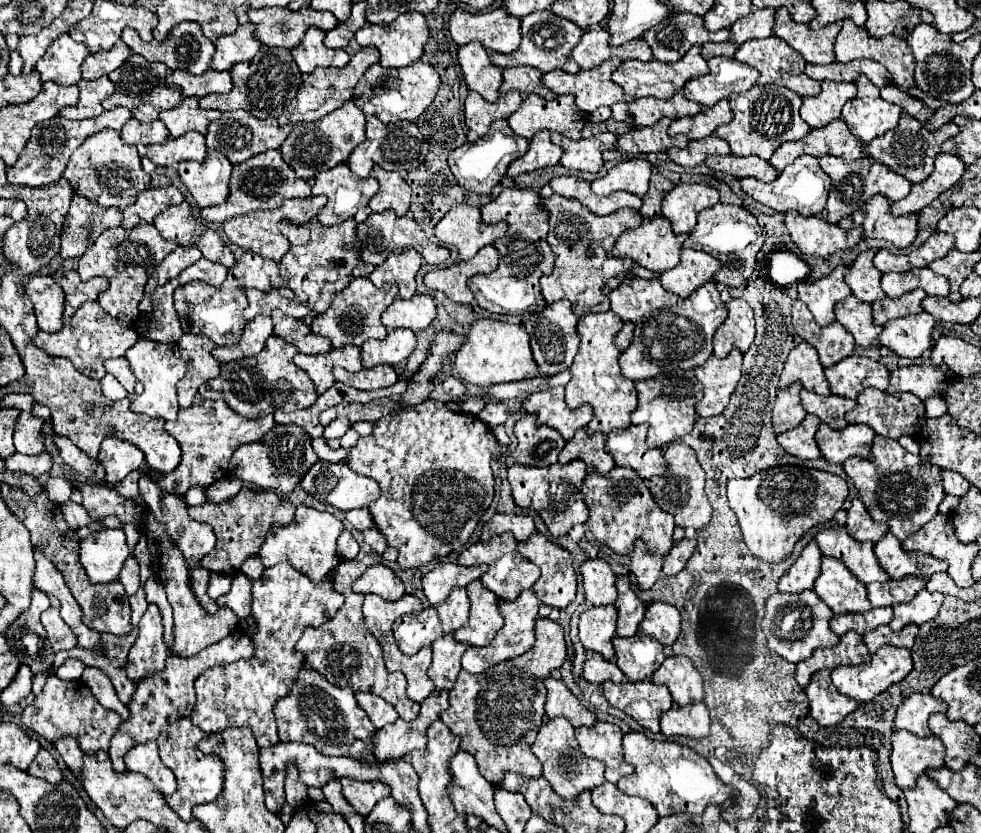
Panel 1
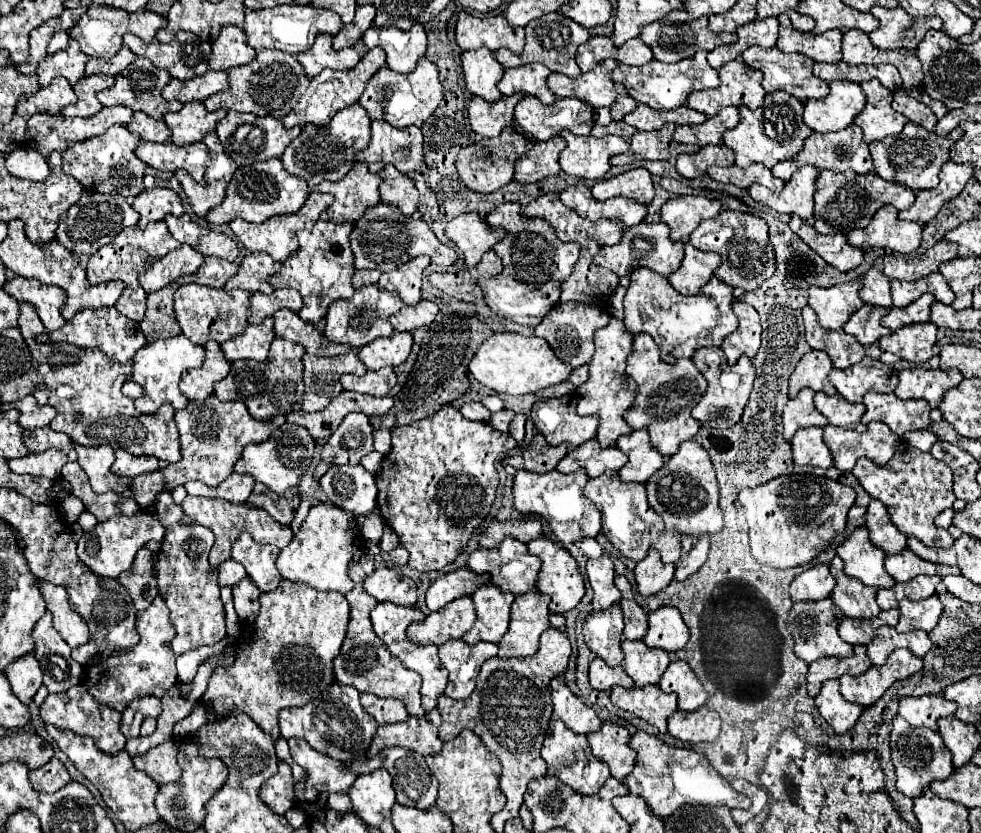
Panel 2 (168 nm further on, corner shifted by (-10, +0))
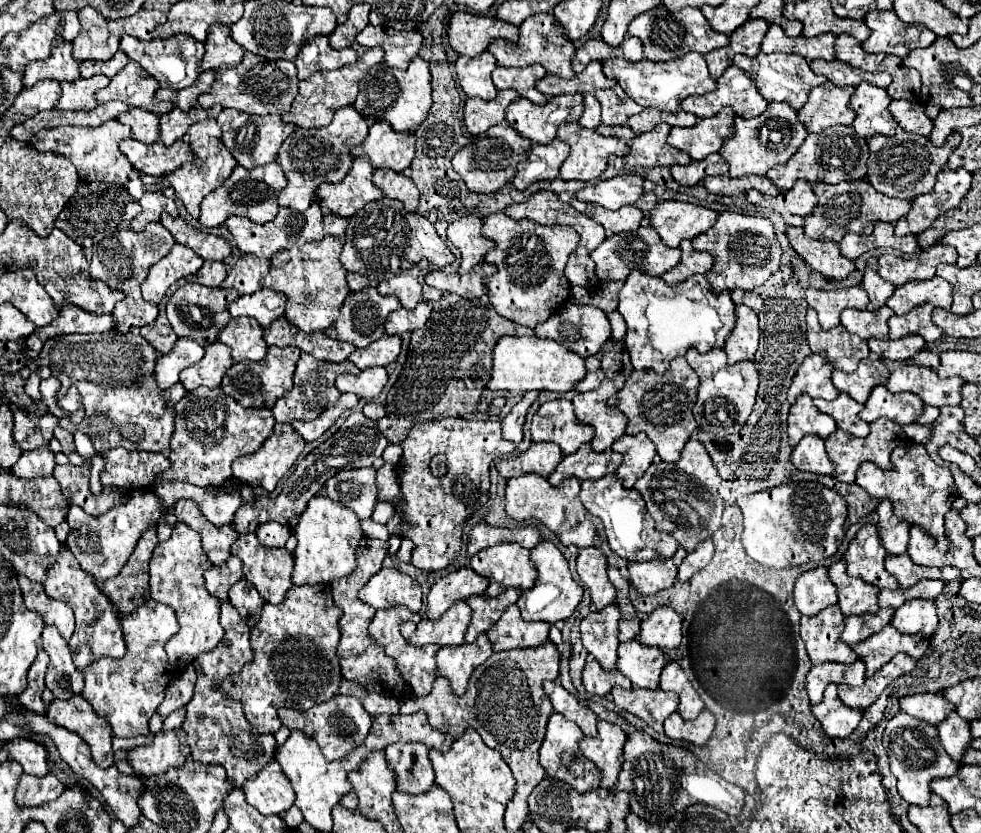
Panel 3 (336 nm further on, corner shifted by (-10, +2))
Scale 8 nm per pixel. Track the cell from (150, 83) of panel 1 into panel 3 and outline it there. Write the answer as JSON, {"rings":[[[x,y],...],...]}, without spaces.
{"rings":[[[127,62],[127,66],[111,78],[111,82],[97,92],[95,100],[99,104],[109,100],[121,100],[129,106],[145,108],[157,116],[171,112],[173,106],[169,102],[161,102],[155,98],[155,90],[159,88],[159,82],[149,76],[139,64]]]}

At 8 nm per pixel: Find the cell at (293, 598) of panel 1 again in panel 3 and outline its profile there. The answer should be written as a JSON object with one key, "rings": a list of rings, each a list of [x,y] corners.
{"rings":[[[305,584],[293,586],[287,592],[287,598],[281,604],[265,604],[261,620],[251,630],[251,648],[255,652],[253,662],[249,662],[239,674],[229,676],[223,680],[223,692],[243,704],[245,718],[261,732],[273,734],[281,728],[277,718],[279,708],[295,708],[295,710],[309,710],[315,704],[321,704],[335,696],[341,670],[337,660],[337,644],[339,644],[339,608],[333,604],[329,584]]]}

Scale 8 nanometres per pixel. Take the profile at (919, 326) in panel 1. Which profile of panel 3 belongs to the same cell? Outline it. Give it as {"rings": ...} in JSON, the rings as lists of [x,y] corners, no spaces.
{"rings":[[[905,336],[901,340],[877,340],[877,338],[869,338],[867,340],[869,350],[875,352],[881,358],[887,360],[909,360],[913,358],[919,350],[923,350],[925,342],[921,336]]]}

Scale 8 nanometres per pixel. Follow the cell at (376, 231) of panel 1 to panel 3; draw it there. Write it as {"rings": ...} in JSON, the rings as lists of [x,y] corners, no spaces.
{"rings":[[[383,196],[381,200],[367,204],[363,210],[349,218],[349,226],[345,230],[345,246],[339,256],[345,270],[367,276],[369,280],[389,280],[391,276],[409,270],[423,258],[437,266],[455,262],[453,252],[433,230],[433,224],[415,212],[407,212],[401,202]]]}

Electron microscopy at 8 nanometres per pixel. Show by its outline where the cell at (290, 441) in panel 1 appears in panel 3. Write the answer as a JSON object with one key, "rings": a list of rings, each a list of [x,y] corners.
{"rings":[[[275,424],[273,434],[265,440],[265,444],[261,446],[259,452],[249,454],[249,456],[239,456],[233,462],[233,476],[237,480],[243,480],[243,482],[251,484],[251,486],[259,486],[259,488],[265,488],[267,492],[273,492],[277,482],[283,478],[283,474],[301,456],[303,448],[305,448],[305,440],[293,430],[293,426],[289,426],[289,424]]]}

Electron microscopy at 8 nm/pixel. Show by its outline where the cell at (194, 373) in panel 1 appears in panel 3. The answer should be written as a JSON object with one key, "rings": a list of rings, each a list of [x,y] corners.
{"rings":[[[213,342],[205,348],[203,360],[197,364],[185,368],[181,372],[181,384],[187,390],[195,390],[199,386],[209,386],[215,388],[221,384],[225,372],[231,368],[231,348],[227,348],[221,342]]]}

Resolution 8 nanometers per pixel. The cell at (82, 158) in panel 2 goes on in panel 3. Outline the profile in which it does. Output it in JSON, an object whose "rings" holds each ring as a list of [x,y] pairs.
{"rings":[[[117,120],[105,122],[99,128],[79,128],[79,126],[61,126],[55,130],[37,132],[31,138],[31,146],[41,152],[55,152],[71,160],[77,168],[77,174],[83,182],[111,182],[111,184],[125,184],[129,180],[129,172],[133,170],[131,162],[119,150],[119,142],[129,138],[131,132],[125,124]]]}

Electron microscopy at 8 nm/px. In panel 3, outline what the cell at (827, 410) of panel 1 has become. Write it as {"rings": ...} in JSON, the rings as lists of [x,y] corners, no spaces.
{"rings":[[[839,394],[831,402],[821,400],[821,398],[815,398],[813,402],[819,412],[829,414],[837,422],[837,428],[841,428],[853,436],[859,436],[859,438],[869,434],[869,424],[859,418],[859,412],[863,410],[863,406],[859,402],[855,402],[853,398],[849,398],[847,394]]]}

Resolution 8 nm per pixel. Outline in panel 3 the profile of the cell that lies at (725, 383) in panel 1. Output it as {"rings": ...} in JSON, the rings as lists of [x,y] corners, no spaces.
{"rings":[[[713,348],[707,354],[699,354],[697,350],[689,350],[685,354],[687,364],[697,372],[699,376],[699,386],[697,386],[697,402],[693,408],[693,416],[699,424],[701,430],[713,432],[719,436],[725,434],[735,434],[739,432],[755,404],[755,394],[757,394],[757,370],[755,364],[749,360],[737,362],[733,366],[727,364],[727,354],[723,348]]]}

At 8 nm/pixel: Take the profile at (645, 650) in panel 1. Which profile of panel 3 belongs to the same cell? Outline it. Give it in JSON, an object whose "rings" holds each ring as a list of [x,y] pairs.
{"rings":[[[639,640],[619,644],[617,670],[621,670],[621,674],[633,682],[633,686],[655,690],[659,686],[659,674],[665,664],[665,654],[659,648],[643,646]]]}

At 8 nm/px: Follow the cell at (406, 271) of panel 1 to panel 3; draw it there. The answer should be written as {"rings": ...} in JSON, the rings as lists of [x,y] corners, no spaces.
{"rings":[[[413,268],[413,270],[405,270],[403,274],[399,276],[393,276],[391,280],[385,280],[385,282],[379,282],[377,290],[381,294],[389,294],[389,296],[395,296],[399,298],[401,306],[403,308],[415,308],[421,300],[421,284],[417,280],[417,274],[419,270]]]}

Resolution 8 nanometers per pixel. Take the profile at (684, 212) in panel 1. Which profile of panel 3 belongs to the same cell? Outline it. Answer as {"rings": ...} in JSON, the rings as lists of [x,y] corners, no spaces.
{"rings":[[[665,200],[655,204],[649,220],[663,242],[675,248],[681,244],[681,240],[693,240],[701,232],[707,232],[717,222],[717,214],[705,206]]]}

